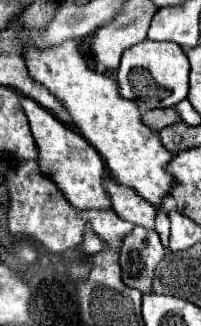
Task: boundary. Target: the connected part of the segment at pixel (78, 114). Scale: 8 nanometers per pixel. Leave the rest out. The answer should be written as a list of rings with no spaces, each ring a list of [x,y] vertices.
[[[67,40],[55,48],[27,46],[25,58],[29,74],[47,86],[47,90],[65,104],[71,122],[103,156],[111,176],[123,186],[133,188],[153,206],[161,206],[161,200],[169,196],[173,186],[173,178],[167,176],[165,170],[171,152],[167,152],[161,140],[141,122],[141,114],[135,102],[119,96],[115,80],[109,76],[97,76],[97,72],[87,68],[75,40]]]

